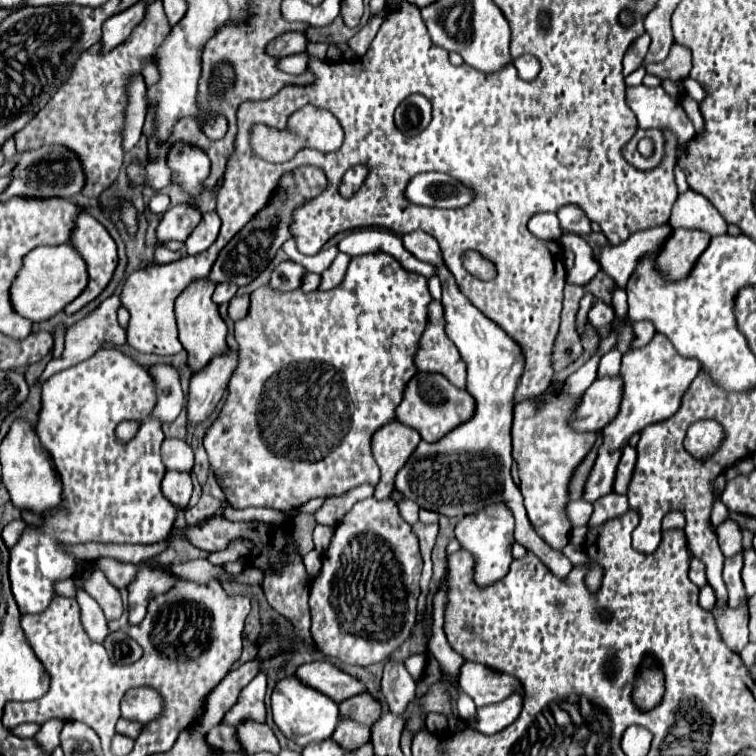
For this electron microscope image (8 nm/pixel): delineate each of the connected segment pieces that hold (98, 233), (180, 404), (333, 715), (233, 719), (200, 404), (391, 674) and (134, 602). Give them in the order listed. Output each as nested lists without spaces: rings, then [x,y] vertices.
[[[81,213],[81,215],[79,215],[79,219],[77,219],[77,229],[73,231],[71,245],[81,253],[81,257],[83,257],[85,263],[87,263],[87,269],[89,269],[89,285],[87,285],[87,289],[85,289],[71,305],[67,305],[67,309],[65,309],[67,315],[77,313],[77,311],[83,309],[89,301],[93,301],[93,299],[107,287],[107,283],[111,281],[113,271],[115,271],[115,267],[117,267],[117,245],[115,245],[115,241],[113,241],[113,237],[111,237],[111,235],[107,233],[107,229],[105,229],[95,217],[91,217],[89,213]]]
[[[155,365],[149,369],[149,373],[157,389],[155,417],[159,417],[161,423],[171,423],[185,407],[185,395],[179,385],[179,373],[169,365]]]
[[[295,675],[285,677],[275,685],[273,695],[271,695],[271,709],[273,709],[273,721],[281,729],[281,733],[287,739],[293,739],[301,747],[309,745],[311,741],[329,739],[339,721],[339,705],[331,697],[305,685]]]
[[[259,673],[241,691],[237,703],[225,713],[223,723],[229,727],[239,727],[245,721],[265,723],[265,691],[267,691],[267,677]]]
[[[229,349],[225,355],[213,357],[203,369],[193,373],[187,405],[187,417],[193,425],[201,423],[213,413],[237,365],[239,365],[239,353]]]
[[[395,659],[385,661],[381,689],[383,689],[389,711],[393,711],[397,715],[401,715],[415,697],[413,677],[407,673],[405,665],[401,661],[395,661]]]
[[[143,563],[137,579],[129,585],[129,613],[133,615],[133,621],[129,621],[129,625],[139,625],[145,617],[149,599],[165,593],[165,589],[171,589],[175,583],[177,579],[169,571],[153,567],[151,563]]]

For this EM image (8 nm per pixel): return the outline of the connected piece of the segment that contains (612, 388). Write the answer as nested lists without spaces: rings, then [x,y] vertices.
[[[621,375],[597,377],[593,385],[585,391],[579,409],[575,409],[575,429],[601,431],[617,417],[622,399]]]

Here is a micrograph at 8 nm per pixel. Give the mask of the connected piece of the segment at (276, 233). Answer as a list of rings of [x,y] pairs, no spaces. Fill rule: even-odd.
[[[305,165],[291,173],[285,173],[279,179],[279,187],[271,195],[271,201],[229,241],[227,249],[219,253],[209,279],[215,283],[223,283],[223,281],[235,281],[237,285],[251,283],[273,261],[281,245],[293,237],[289,229],[289,225],[293,223],[293,211],[303,203],[311,201],[313,197],[317,197],[319,193],[323,193],[325,187],[327,187],[327,177],[319,167]]]

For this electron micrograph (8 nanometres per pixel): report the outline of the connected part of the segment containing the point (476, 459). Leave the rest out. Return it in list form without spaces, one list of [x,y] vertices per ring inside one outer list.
[[[413,231],[403,235],[403,245],[419,261],[433,263],[437,267],[437,277],[443,281],[443,315],[445,315],[445,333],[459,349],[463,363],[467,365],[467,391],[477,401],[477,411],[467,425],[459,425],[437,443],[421,441],[415,453],[409,457],[405,467],[397,473],[395,487],[407,499],[415,501],[421,509],[435,511],[445,517],[463,517],[471,515],[487,505],[505,501],[515,518],[514,537],[517,543],[531,547],[531,551],[551,569],[559,579],[567,579],[571,571],[571,561],[561,553],[545,545],[531,529],[527,513],[523,509],[523,497],[519,487],[511,477],[511,423],[513,423],[513,397],[517,383],[525,369],[525,357],[521,347],[511,339],[495,321],[483,317],[483,313],[461,293],[455,283],[455,277],[443,265],[439,243],[423,231]]]

